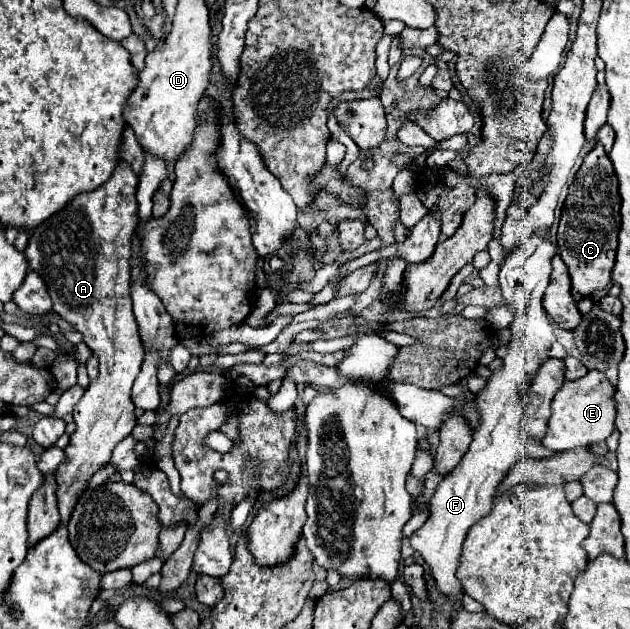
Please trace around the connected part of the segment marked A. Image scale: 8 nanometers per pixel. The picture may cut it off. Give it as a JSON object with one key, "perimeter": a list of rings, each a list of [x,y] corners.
{"perimeter":[[[119,161],[115,173],[111,175],[109,183],[103,183],[91,193],[77,195],[63,211],[49,217],[43,225],[35,227],[29,237],[29,245],[23,251],[29,269],[35,271],[43,283],[47,285],[47,293],[53,301],[53,311],[63,317],[67,323],[75,325],[75,329],[83,335],[85,345],[91,349],[91,353],[99,359],[99,377],[93,379],[85,391],[85,395],[79,399],[79,403],[73,409],[75,419],[75,433],[71,435],[71,443],[65,447],[65,463],[57,467],[57,503],[61,513],[61,525],[65,525],[77,505],[79,495],[87,489],[89,479],[103,469],[111,461],[111,453],[115,445],[125,439],[135,423],[135,407],[131,405],[131,387],[135,377],[139,375],[145,349],[139,337],[139,327],[133,315],[131,307],[131,239],[137,229],[139,217],[137,217],[137,181],[139,177],[133,173],[133,169]]]}

